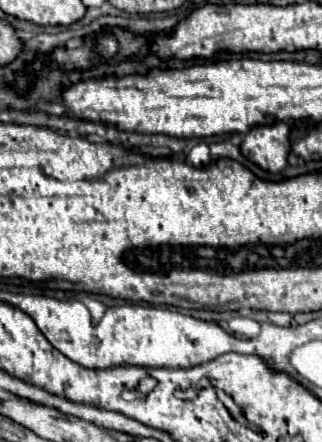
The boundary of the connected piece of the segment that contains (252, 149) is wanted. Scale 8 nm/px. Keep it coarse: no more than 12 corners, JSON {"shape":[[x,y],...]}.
{"shape":[[256,125],[240,145],[258,167],[280,173],[290,125]]}

